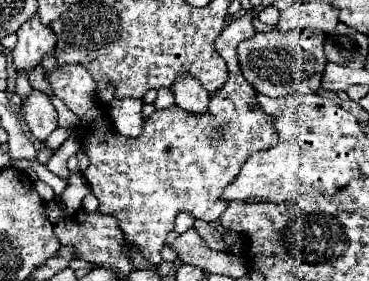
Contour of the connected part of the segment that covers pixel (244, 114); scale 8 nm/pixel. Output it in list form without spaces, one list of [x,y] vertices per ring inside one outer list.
[[[242,16],[238,20],[232,20],[216,40],[216,50],[226,60],[229,76],[220,94],[210,98],[208,112],[202,116],[192,116],[192,114],[182,112],[178,106],[170,110],[156,110],[144,122],[144,132],[138,138],[126,138],[114,130],[108,110],[104,106],[98,106],[98,102],[90,98],[94,94],[96,84],[84,66],[64,66],[64,68],[56,68],[54,72],[46,74],[54,96],[58,96],[76,116],[82,118],[80,126],[76,128],[76,134],[90,158],[90,166],[82,174],[92,194],[100,202],[98,212],[118,218],[124,236],[130,242],[134,242],[140,248],[140,252],[154,264],[162,264],[162,256],[160,256],[162,244],[166,242],[168,232],[174,230],[174,218],[178,210],[188,210],[194,218],[200,218],[204,222],[218,220],[220,214],[228,206],[228,202],[220,196],[224,188],[236,180],[242,164],[252,154],[260,150],[268,150],[270,146],[274,146],[274,142],[278,142],[278,136],[274,134],[274,118],[270,118],[260,108],[256,99],[256,91],[244,78],[238,64],[236,48],[240,40],[250,39],[256,32],[252,26],[252,18],[254,16]]]

